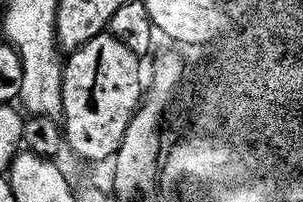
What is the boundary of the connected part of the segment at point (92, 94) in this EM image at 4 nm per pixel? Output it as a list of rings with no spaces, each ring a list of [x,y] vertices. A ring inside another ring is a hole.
[[[108,31],[68,53],[62,74],[63,140],[74,157],[108,161],[117,155],[123,134],[143,99],[141,64],[137,60],[138,53]]]

